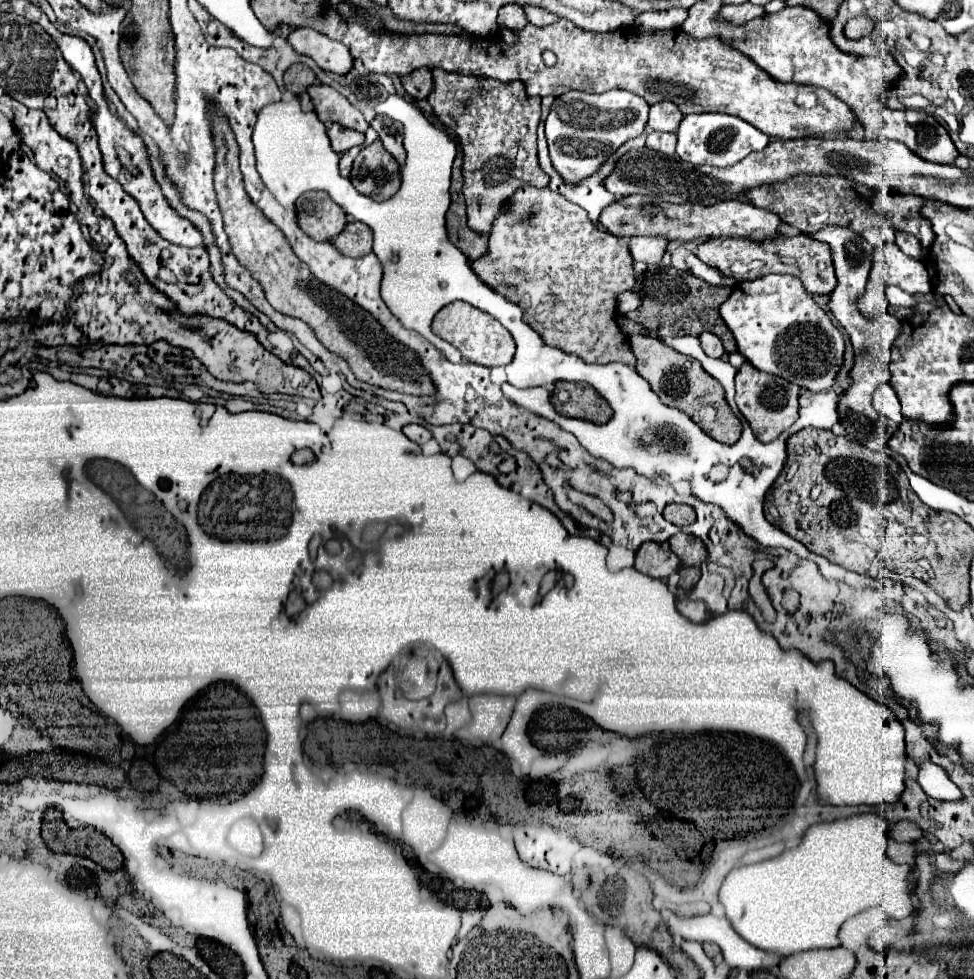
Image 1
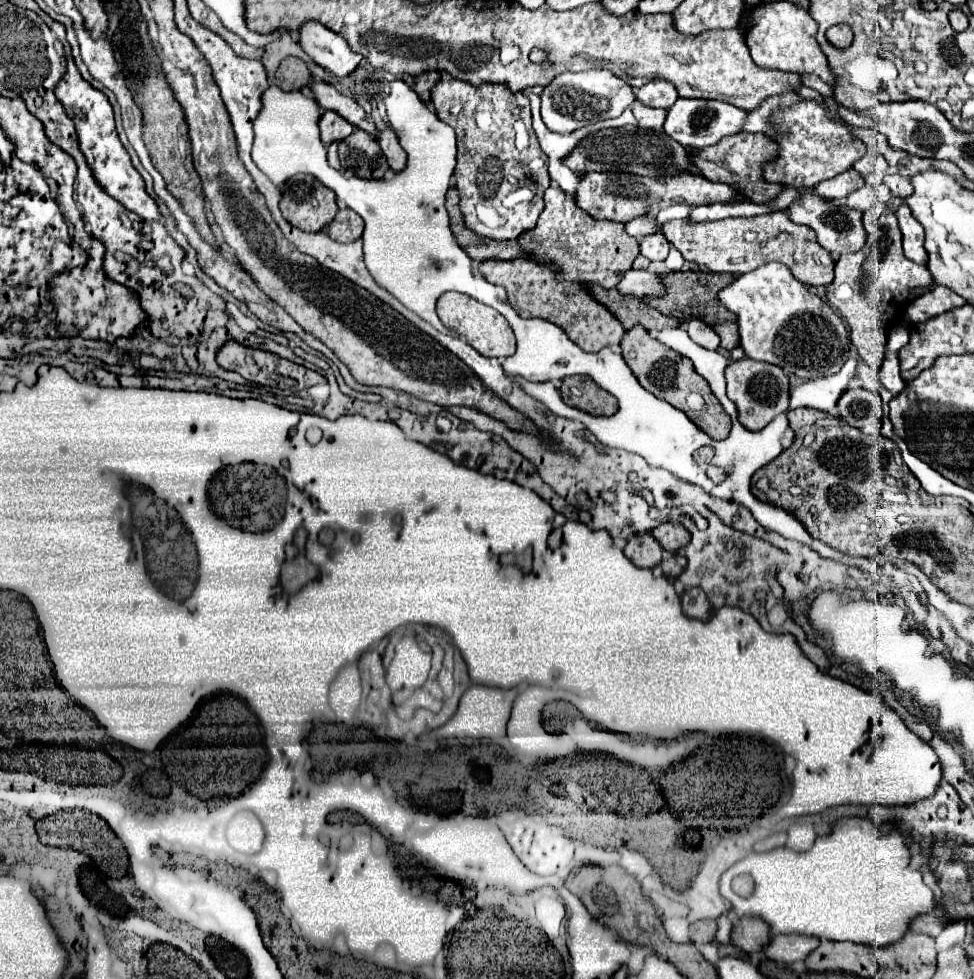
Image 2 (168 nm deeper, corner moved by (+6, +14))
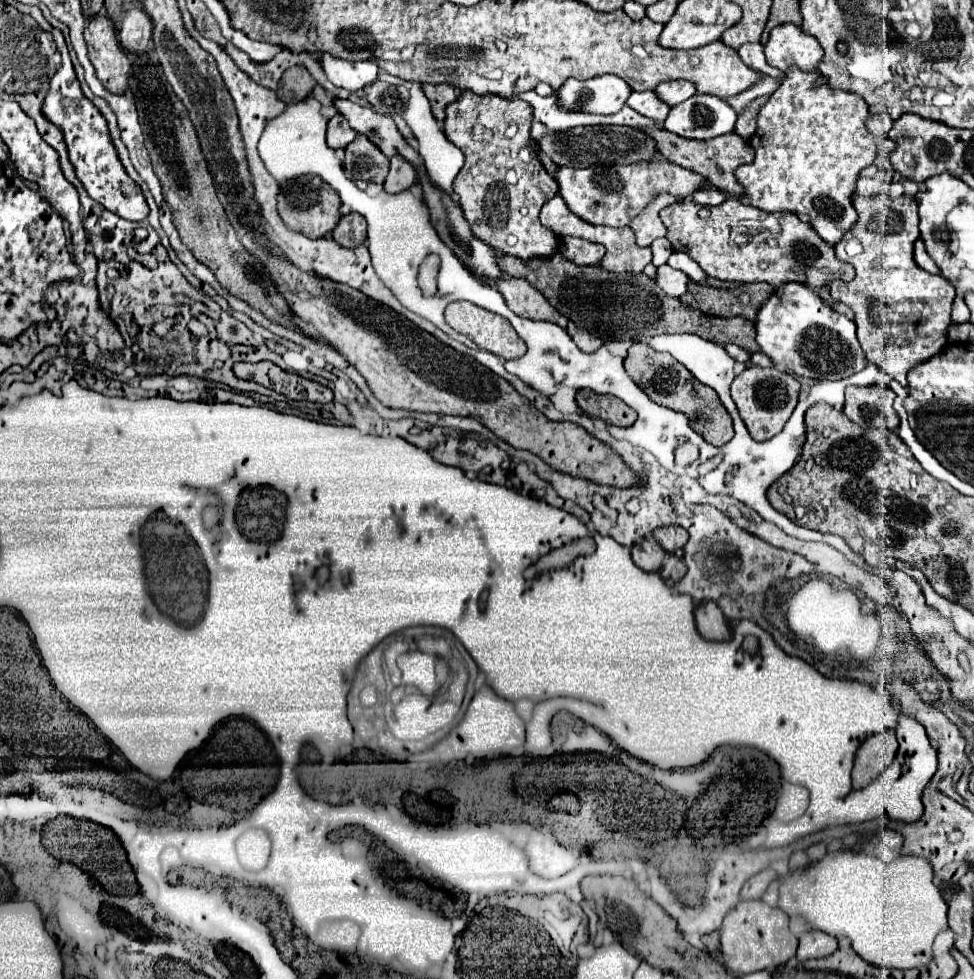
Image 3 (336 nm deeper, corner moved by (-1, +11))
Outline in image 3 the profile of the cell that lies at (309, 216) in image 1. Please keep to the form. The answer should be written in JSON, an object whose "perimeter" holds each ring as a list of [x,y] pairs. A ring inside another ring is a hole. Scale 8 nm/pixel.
{"perimeter":[[[303,175],[303,177],[291,179],[285,185],[285,189],[279,191],[279,197],[277,197],[277,213],[283,219],[283,223],[291,231],[303,233],[309,239],[325,237],[335,229],[335,225],[341,219],[339,207],[341,207],[339,195],[327,183],[323,183],[317,175]]]}

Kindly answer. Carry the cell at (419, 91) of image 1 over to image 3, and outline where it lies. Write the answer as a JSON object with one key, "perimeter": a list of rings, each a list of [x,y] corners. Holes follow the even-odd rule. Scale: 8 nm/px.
{"perimeter":[[[441,83],[441,85],[423,85],[423,91],[427,95],[427,99],[431,101],[431,109],[433,109],[433,115],[439,123],[443,123],[445,119],[445,107],[453,101],[457,101],[457,91],[453,85],[447,85],[447,83]]]}

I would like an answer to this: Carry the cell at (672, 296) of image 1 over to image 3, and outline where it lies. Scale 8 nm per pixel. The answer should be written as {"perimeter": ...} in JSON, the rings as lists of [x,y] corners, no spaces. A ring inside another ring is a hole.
{"perimeter":[[[689,283],[683,303],[713,317],[745,317],[755,321],[759,305],[771,293],[769,283],[745,283],[733,289],[713,289],[703,283]]]}

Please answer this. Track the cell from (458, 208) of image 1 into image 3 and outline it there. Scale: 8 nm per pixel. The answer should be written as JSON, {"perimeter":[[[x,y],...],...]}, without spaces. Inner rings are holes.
{"perimeter":[[[555,253],[551,259],[545,261],[539,261],[539,257],[535,257],[529,259],[527,263],[517,257],[499,255],[499,265],[507,275],[527,279],[527,283],[539,289],[561,315],[565,315],[575,325],[587,329],[589,333],[597,335],[603,341],[621,341],[621,339],[639,341],[653,335],[695,333],[703,339],[721,345],[735,343],[751,353],[759,351],[753,321],[747,321],[743,317],[729,317],[729,319],[707,317],[705,313],[699,313],[699,309],[691,309],[683,305],[679,299],[665,295],[657,287],[657,283],[649,279],[645,273],[621,275],[603,271],[603,267],[579,267],[567,261],[561,253]]]}

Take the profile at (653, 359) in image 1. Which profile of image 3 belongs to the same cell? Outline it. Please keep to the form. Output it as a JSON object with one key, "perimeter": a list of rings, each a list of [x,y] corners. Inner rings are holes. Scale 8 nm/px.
{"perimeter":[[[633,343],[627,357],[625,357],[625,371],[627,375],[647,393],[647,397],[651,401],[655,401],[657,405],[669,407],[673,411],[679,411],[683,415],[687,415],[689,425],[695,433],[699,433],[705,441],[709,441],[711,445],[725,445],[731,437],[733,437],[733,423],[729,413],[725,411],[723,403],[719,401],[717,393],[699,383],[679,361],[675,361],[669,353],[659,353],[653,351],[649,345],[645,343]]]}

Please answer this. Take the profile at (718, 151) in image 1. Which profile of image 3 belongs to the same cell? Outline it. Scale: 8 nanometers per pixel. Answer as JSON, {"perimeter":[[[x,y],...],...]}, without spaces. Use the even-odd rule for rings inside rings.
{"perimeter":[[[693,95],[671,107],[665,129],[685,139],[713,139],[731,133],[737,113],[723,101],[711,95]]]}

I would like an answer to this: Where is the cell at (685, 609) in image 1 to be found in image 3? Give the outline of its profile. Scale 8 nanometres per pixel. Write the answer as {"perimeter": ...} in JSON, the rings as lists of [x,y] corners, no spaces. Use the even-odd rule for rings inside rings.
{"perimeter":[[[703,603],[695,609],[695,621],[697,631],[703,639],[709,641],[729,641],[731,639],[731,627],[723,615],[723,611],[713,603]]]}

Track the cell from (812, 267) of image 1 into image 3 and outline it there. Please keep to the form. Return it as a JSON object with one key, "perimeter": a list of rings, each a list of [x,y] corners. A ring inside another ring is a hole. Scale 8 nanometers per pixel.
{"perimeter":[[[683,199],[665,207],[659,215],[667,227],[667,239],[673,249],[693,257],[701,269],[715,279],[735,283],[765,281],[773,287],[789,281],[805,283],[807,287],[823,287],[835,279],[853,281],[855,269],[839,261],[833,247],[807,223],[799,221],[797,215],[775,213],[781,231],[773,235],[767,229],[767,213],[755,211],[753,219],[747,219],[747,205],[741,205],[745,203],[739,199],[727,199],[717,207],[699,207],[691,199]]]}

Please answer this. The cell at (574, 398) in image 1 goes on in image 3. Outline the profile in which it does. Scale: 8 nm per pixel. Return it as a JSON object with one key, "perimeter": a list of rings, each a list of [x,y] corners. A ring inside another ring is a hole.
{"perimeter":[[[581,389],[577,393],[577,403],[589,417],[601,419],[607,425],[629,427],[635,423],[635,411],[613,395],[597,395],[589,389]]]}

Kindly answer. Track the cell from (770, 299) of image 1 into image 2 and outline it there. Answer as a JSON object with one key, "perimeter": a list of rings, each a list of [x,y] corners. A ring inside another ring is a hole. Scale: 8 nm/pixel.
{"perimeter":[[[768,262],[748,274],[738,276],[730,286],[720,290],[718,294],[724,308],[736,314],[736,324],[740,328],[740,346],[744,348],[748,358],[776,364],[786,374],[796,374],[804,380],[832,376],[836,374],[848,358],[848,332],[840,320],[840,316],[816,294],[808,290],[802,282],[794,278],[794,274],[782,262]]]}

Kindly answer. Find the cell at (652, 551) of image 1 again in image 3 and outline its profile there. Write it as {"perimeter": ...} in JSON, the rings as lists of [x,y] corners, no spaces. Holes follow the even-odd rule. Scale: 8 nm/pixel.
{"perimeter":[[[647,537],[641,543],[633,545],[631,553],[633,553],[633,563],[643,571],[659,571],[667,555],[665,549],[653,537]]]}

